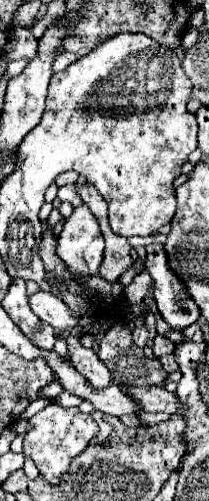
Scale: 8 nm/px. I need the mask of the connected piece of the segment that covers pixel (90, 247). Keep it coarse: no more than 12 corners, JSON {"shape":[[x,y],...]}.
{"shape":[[81,205],[63,221],[57,253],[75,275],[99,271],[105,241]]}

